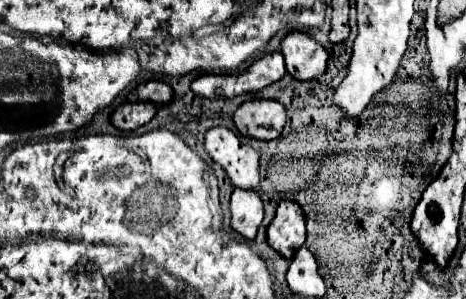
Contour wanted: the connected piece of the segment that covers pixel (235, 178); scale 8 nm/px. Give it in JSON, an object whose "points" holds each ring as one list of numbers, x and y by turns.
{"points":[[210,128,204,138,204,150,220,164,234,188,256,188,258,186,258,152,248,146,236,132,228,128]]}

